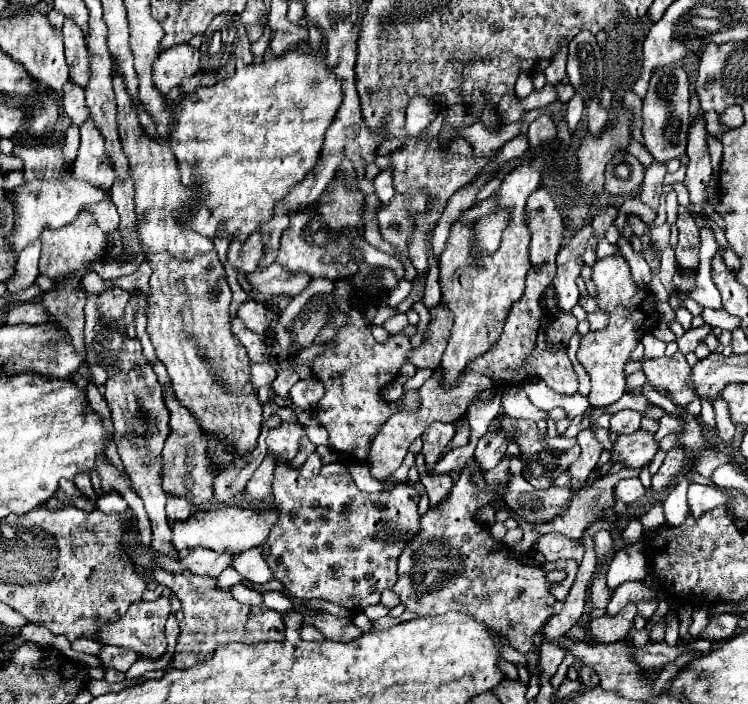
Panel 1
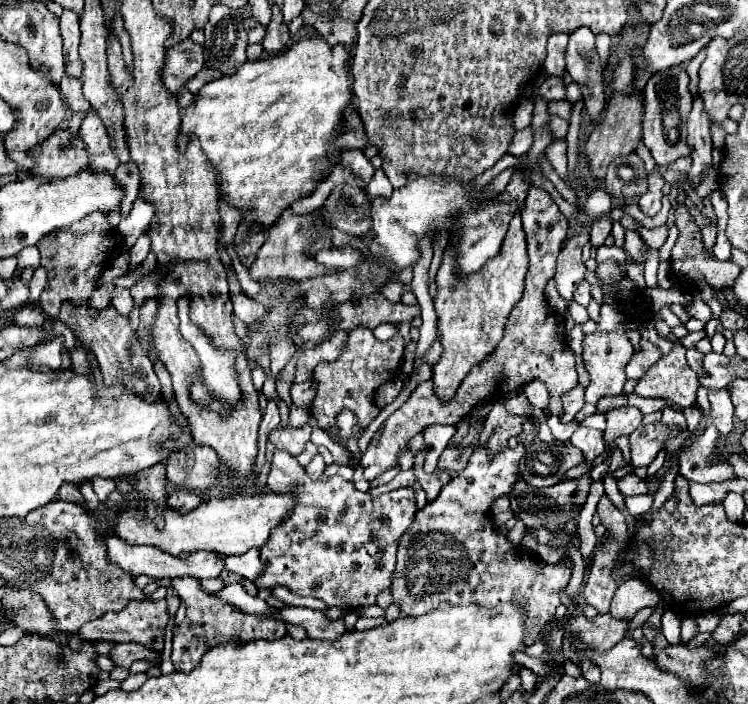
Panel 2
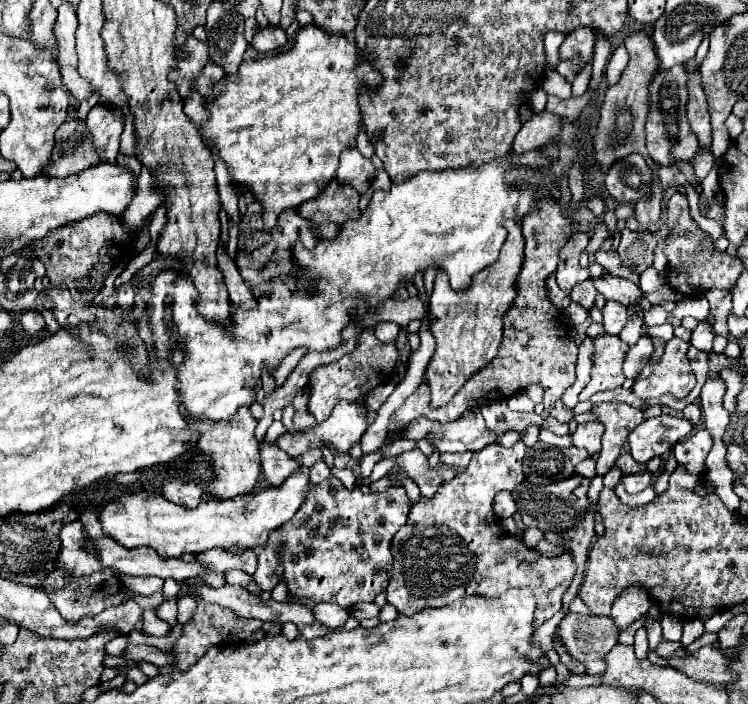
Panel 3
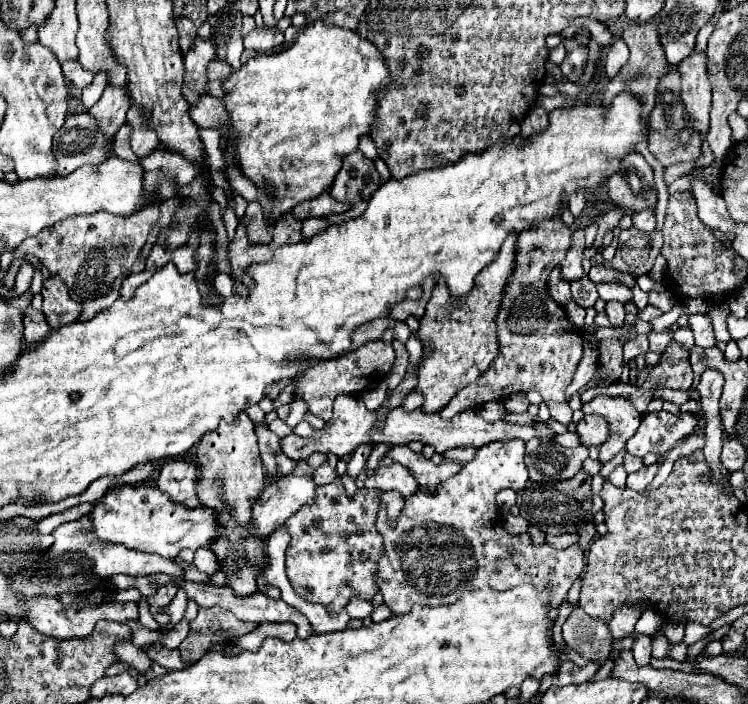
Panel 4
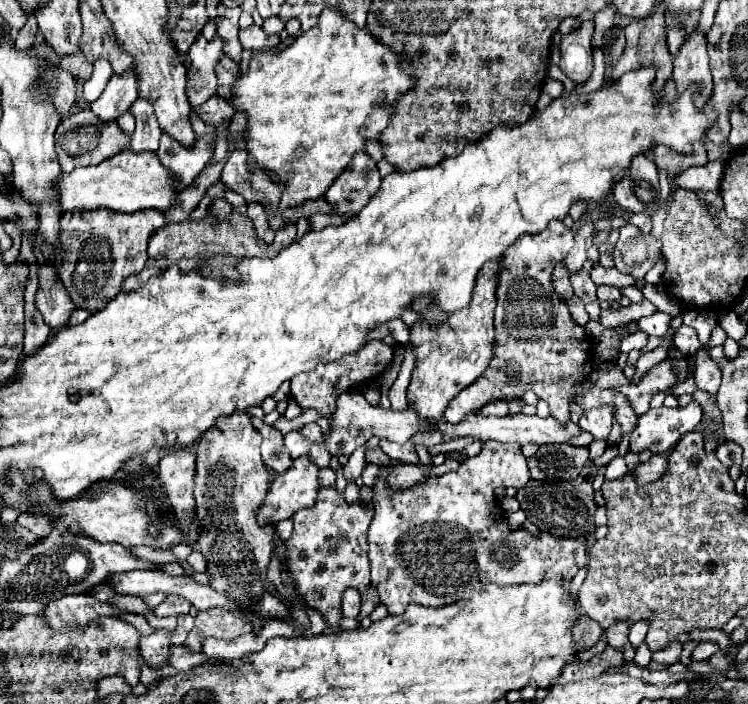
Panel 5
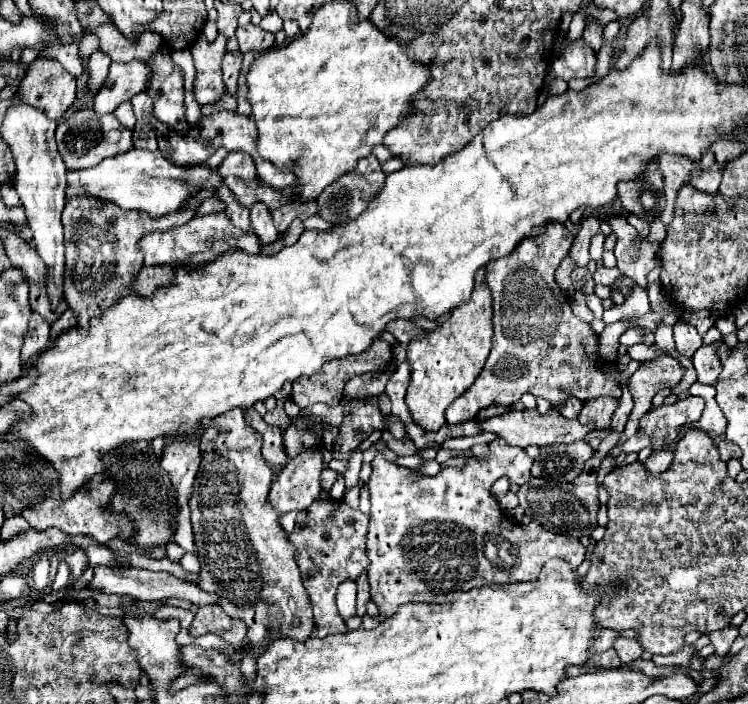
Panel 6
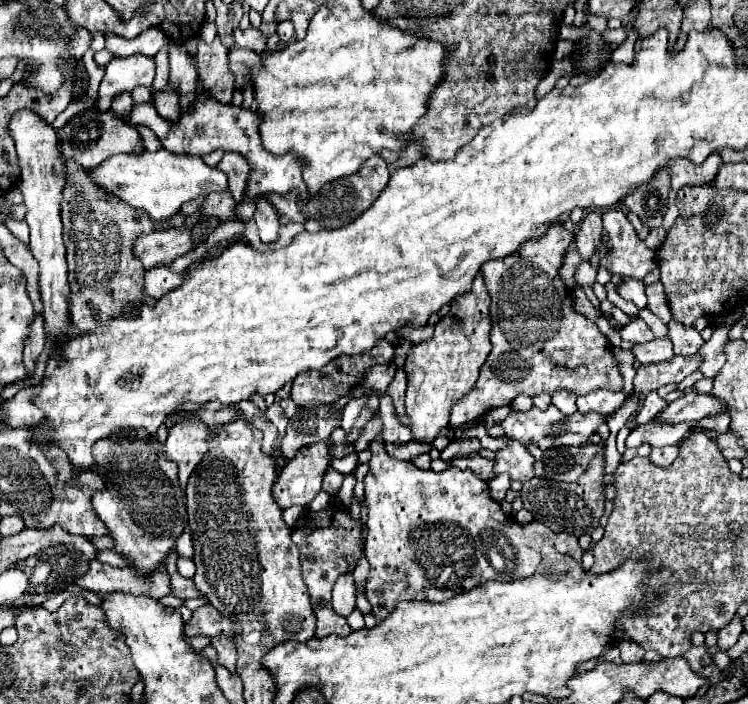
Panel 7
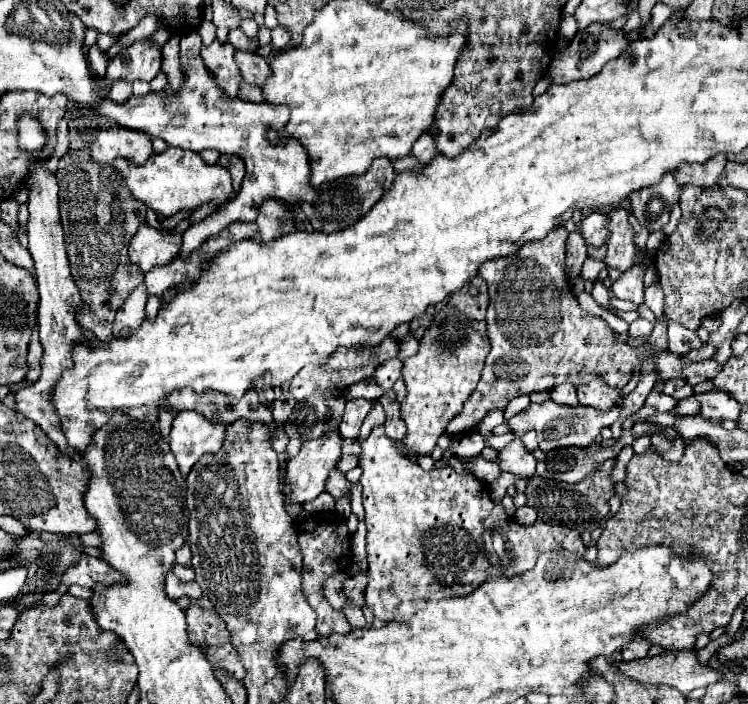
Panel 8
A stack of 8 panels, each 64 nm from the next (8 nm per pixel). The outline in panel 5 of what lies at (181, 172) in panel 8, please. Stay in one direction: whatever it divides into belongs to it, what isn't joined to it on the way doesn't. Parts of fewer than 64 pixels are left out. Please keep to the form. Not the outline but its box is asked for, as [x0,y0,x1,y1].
[56,152,178,214]

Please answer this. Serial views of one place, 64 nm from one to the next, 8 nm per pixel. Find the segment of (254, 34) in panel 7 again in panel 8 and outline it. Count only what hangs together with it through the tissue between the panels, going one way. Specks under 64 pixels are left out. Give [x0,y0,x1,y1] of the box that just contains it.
[228,28,258,50]

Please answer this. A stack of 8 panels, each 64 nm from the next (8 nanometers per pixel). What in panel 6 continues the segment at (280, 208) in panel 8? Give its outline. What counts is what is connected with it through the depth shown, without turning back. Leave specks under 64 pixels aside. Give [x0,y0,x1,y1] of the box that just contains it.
[250,202,278,244]

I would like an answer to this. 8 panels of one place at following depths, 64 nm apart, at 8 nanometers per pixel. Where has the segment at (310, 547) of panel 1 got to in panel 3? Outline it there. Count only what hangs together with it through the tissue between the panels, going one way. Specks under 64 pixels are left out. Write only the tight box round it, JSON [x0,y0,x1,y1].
[252,442,410,608]

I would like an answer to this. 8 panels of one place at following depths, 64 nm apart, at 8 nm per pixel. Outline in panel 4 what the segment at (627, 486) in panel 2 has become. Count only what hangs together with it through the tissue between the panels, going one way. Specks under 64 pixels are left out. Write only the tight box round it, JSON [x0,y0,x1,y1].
[626,464,658,492]

